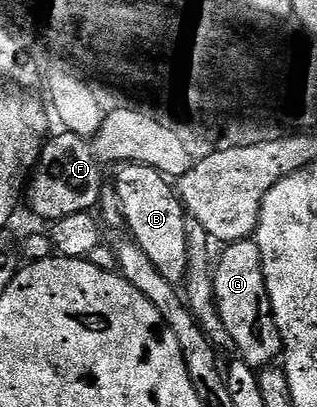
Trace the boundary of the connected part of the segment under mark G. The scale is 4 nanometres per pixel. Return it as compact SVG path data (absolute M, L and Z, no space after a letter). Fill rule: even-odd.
M252 238L240 243L230 243L221 256L216 256L213 269L213 302L217 308L219 327L229 334L237 346L236 354L249 367L264 369L278 362L282 354L281 334L273 321L273 310L269 305L269 294L265 291L265 278L261 254Z

